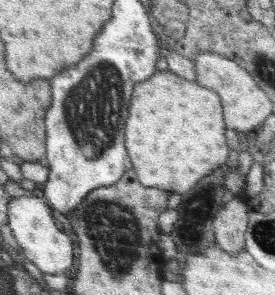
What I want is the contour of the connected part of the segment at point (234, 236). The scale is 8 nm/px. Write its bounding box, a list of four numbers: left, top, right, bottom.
[213,197,249,254]

